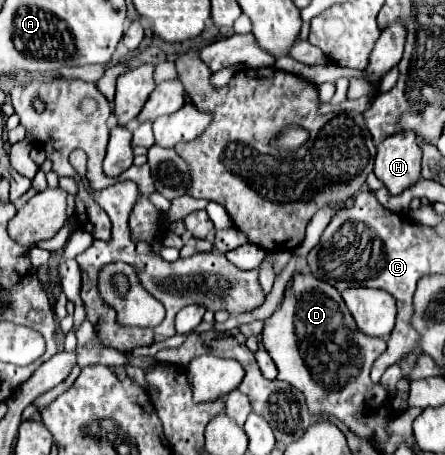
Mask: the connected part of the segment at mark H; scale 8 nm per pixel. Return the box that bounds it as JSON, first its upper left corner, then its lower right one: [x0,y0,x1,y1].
[374,133,420,195]

